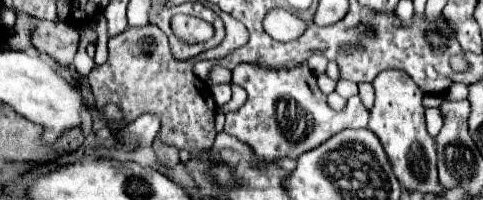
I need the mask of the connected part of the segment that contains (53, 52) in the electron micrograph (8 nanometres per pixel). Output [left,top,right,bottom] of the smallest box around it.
[31,21,79,67]

